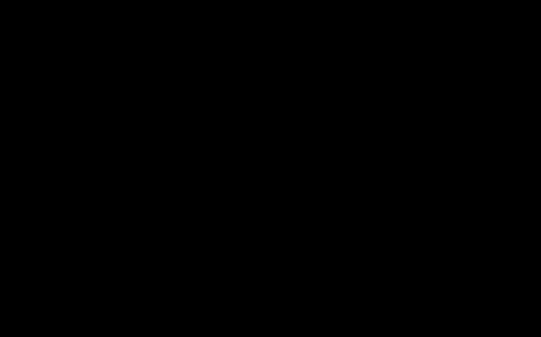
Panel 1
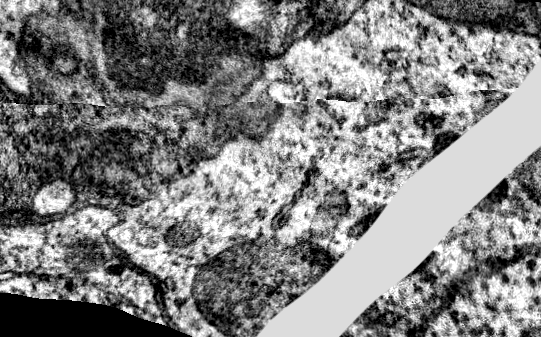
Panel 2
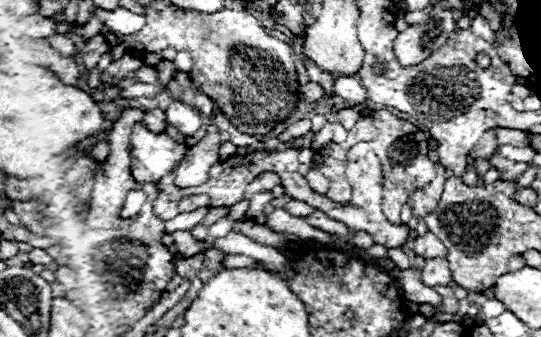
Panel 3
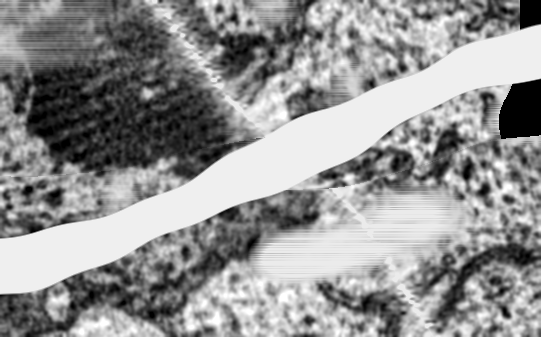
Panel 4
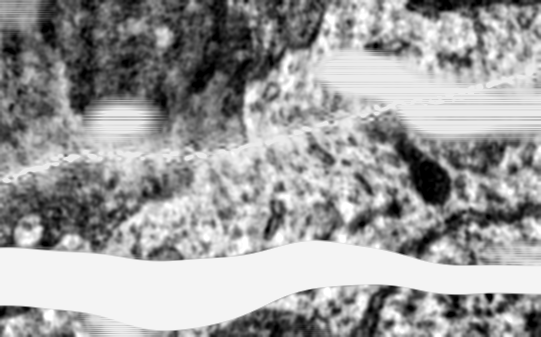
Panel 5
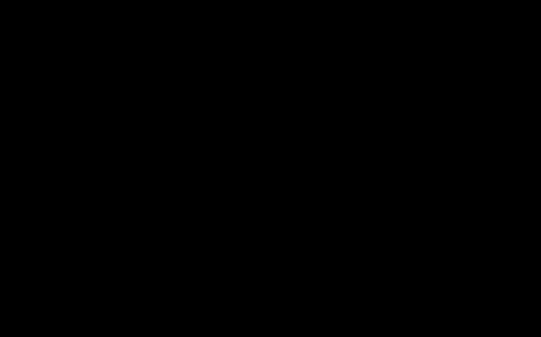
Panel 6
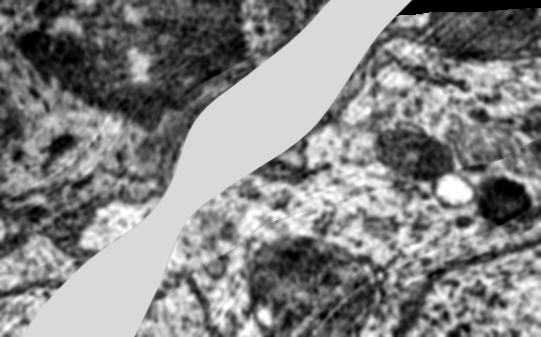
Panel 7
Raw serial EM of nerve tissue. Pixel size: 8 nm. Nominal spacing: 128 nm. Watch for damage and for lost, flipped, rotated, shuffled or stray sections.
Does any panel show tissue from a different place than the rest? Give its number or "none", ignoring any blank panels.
3

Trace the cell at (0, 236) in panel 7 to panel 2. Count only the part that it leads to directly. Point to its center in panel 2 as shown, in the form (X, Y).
(54, 199)

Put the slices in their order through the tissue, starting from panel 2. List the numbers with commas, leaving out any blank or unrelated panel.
2, 5, 7, 4

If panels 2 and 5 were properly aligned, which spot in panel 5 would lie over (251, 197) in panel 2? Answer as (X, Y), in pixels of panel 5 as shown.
(221, 217)

